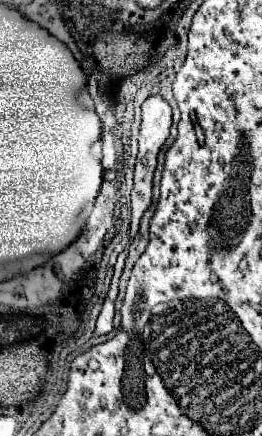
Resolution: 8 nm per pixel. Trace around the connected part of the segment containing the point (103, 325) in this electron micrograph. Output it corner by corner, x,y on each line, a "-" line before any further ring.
110,291
106,301
104,301
104,307
98,315
98,321
96,321
96,333
98,335
106,335
112,331
112,319
114,319
114,301
116,301
116,293

